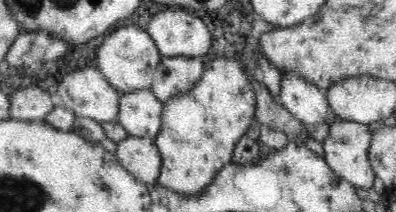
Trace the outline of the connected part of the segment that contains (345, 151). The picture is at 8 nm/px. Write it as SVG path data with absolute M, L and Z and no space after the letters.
M342 119L331 124L329 134L323 141L325 162L330 166L331 171L339 178L346 180L356 190L373 188L376 178L370 161L367 160L368 137L371 136L371 132L366 124Z

